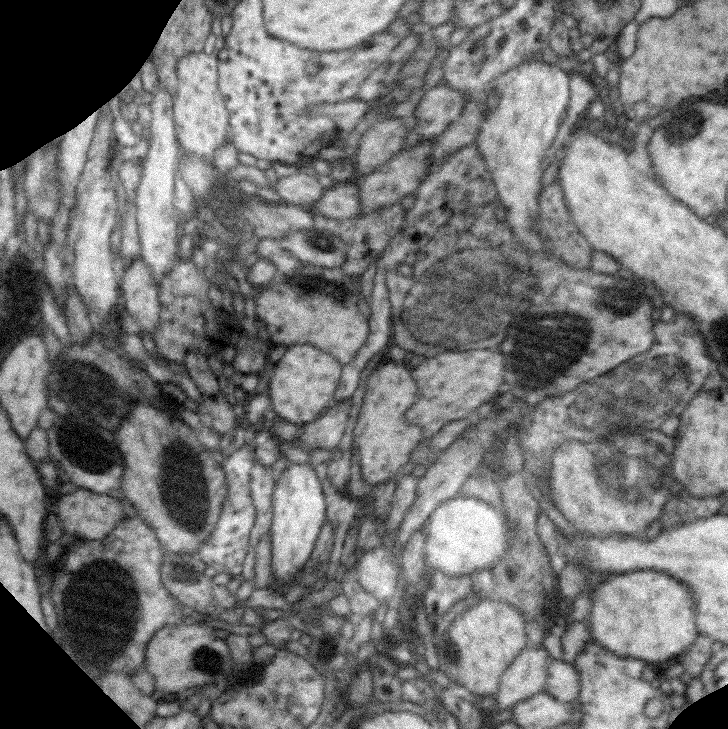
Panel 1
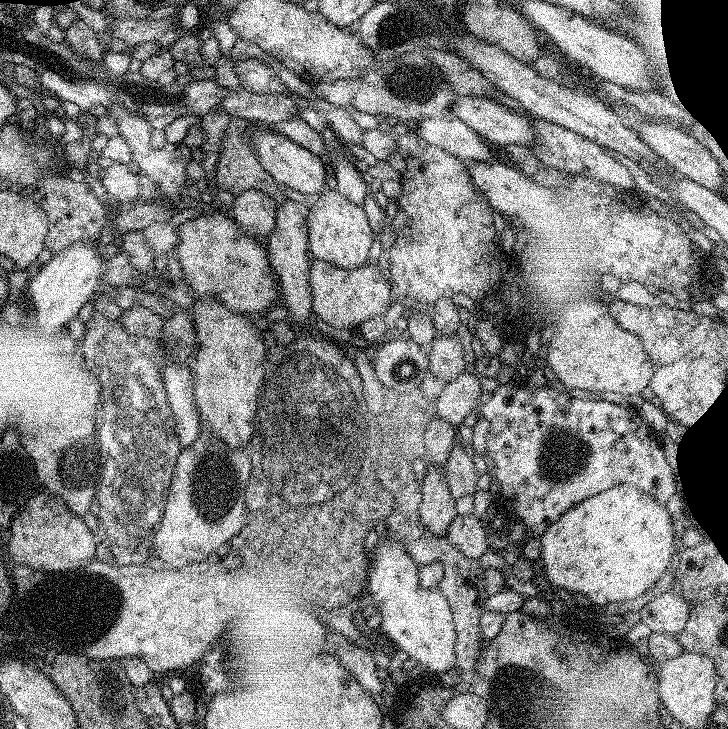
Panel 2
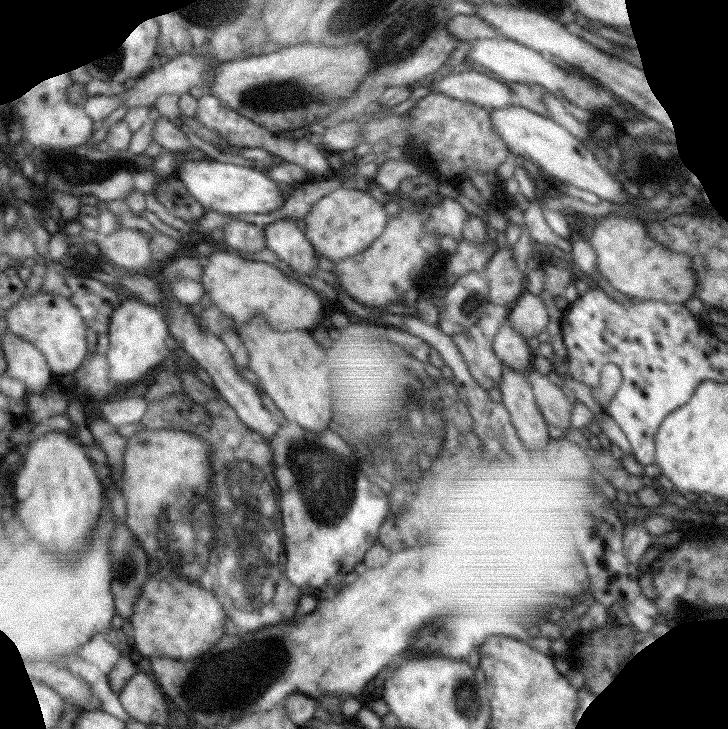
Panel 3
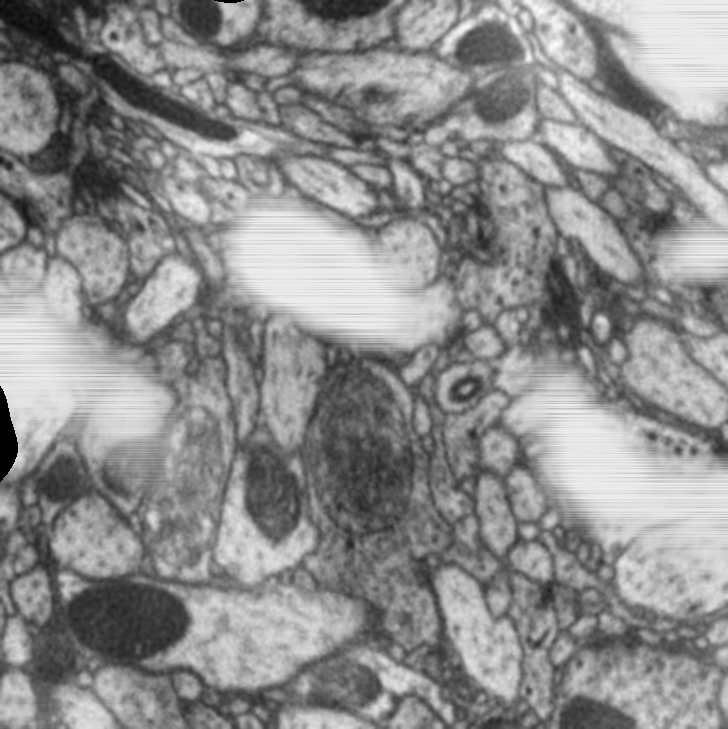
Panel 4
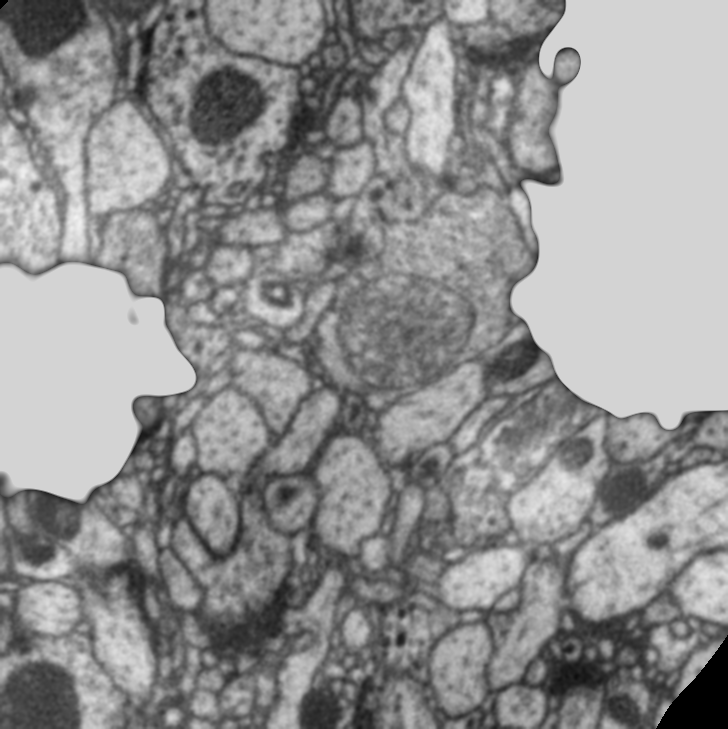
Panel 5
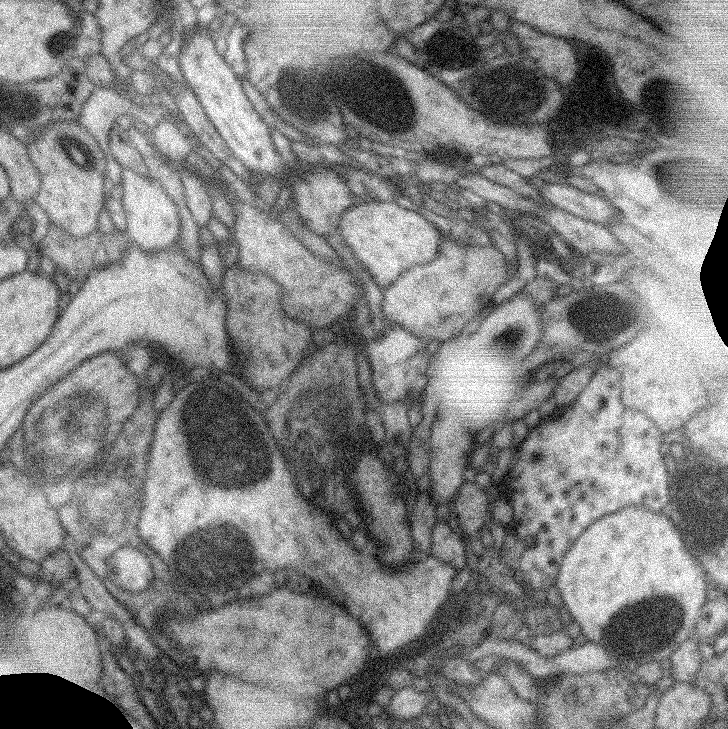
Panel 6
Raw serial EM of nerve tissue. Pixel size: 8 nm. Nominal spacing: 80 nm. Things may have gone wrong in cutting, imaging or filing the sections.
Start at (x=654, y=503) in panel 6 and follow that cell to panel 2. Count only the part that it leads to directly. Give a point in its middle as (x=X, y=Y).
(x=553, y=454)

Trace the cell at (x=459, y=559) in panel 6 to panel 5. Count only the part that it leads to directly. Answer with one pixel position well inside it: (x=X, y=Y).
(x=344, y=122)

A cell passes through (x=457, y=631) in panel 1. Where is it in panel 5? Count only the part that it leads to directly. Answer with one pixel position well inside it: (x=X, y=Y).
(x=457, y=663)

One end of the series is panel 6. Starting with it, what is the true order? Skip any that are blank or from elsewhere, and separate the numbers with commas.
6, 1, 3, 4, 2, 5

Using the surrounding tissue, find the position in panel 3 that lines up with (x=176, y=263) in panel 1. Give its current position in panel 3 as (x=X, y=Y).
(x=509, y=139)

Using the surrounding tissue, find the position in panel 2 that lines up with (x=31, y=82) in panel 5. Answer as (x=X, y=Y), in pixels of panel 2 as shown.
(x=720, y=345)

